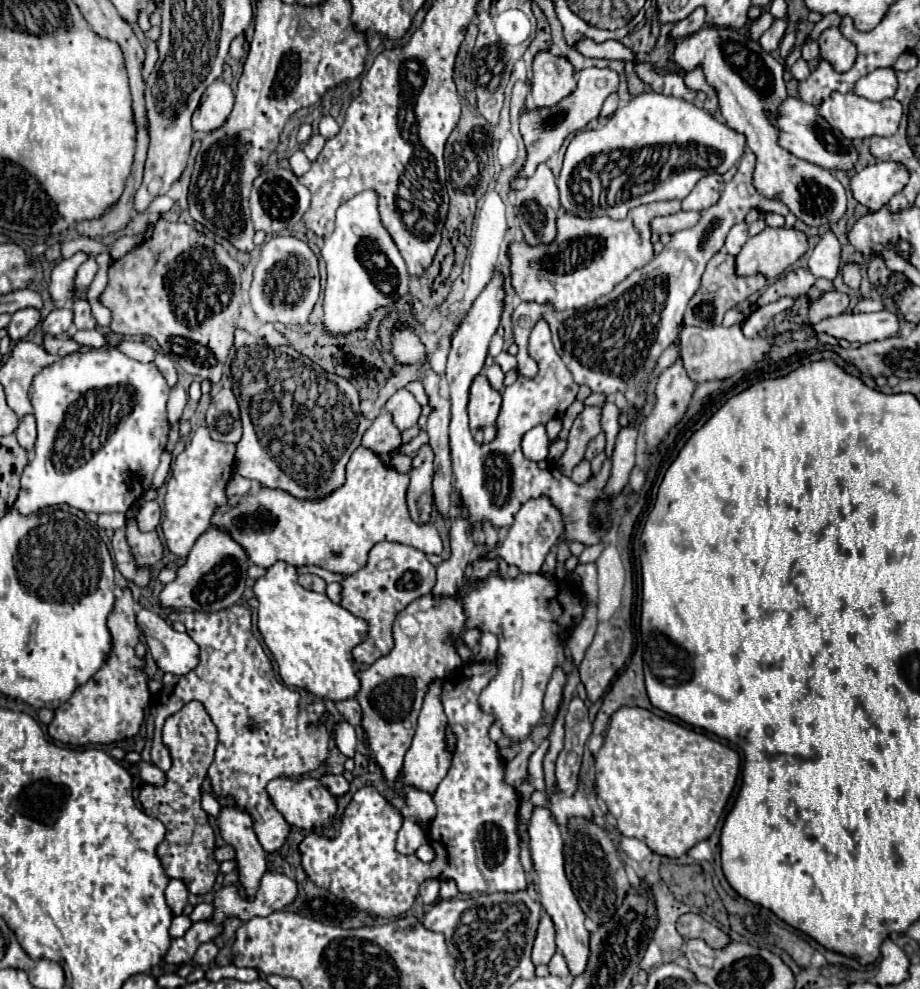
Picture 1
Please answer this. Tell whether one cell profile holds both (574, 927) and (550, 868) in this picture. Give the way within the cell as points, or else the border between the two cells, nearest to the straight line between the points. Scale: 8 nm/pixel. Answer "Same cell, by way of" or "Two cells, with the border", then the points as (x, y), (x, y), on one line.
Same cell, by way of (558, 898)

